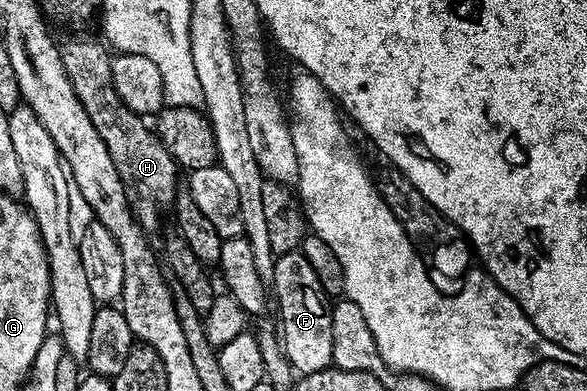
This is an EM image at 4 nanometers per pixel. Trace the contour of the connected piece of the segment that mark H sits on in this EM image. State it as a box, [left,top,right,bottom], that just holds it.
[59,37,179,233]

